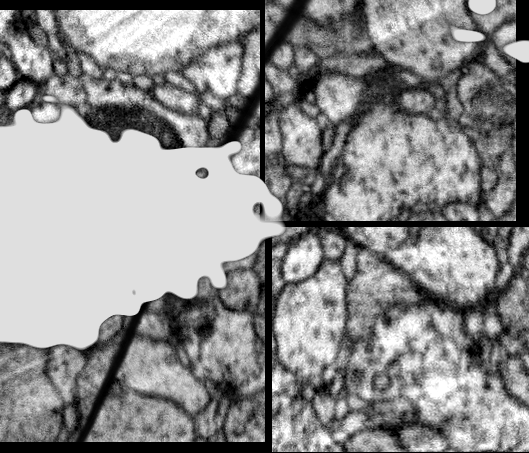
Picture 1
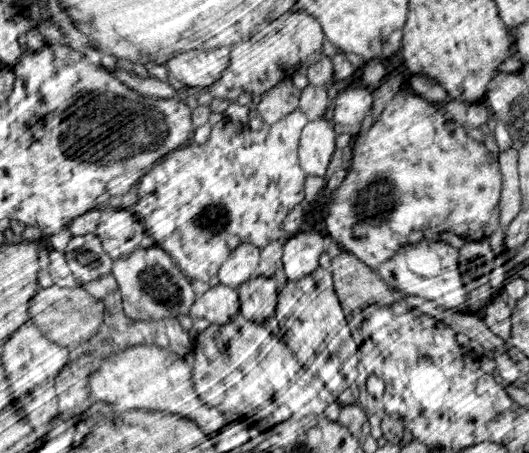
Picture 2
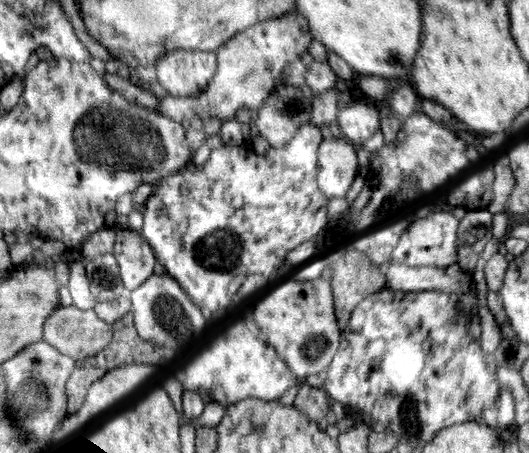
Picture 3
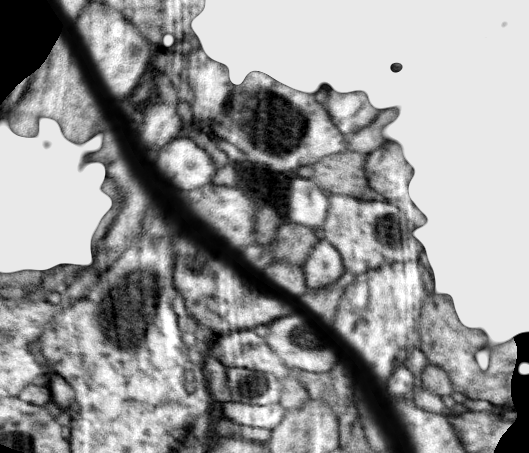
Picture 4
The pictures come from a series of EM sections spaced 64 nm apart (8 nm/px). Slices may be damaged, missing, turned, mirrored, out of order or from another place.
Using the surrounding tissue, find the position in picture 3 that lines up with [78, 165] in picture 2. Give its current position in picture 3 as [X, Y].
[90, 169]

